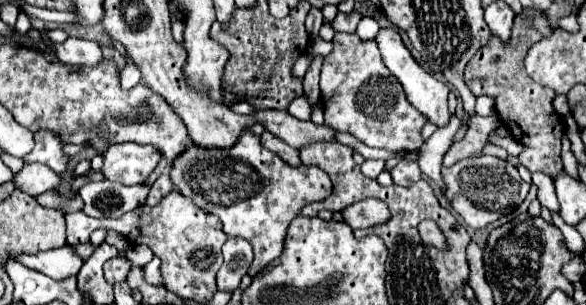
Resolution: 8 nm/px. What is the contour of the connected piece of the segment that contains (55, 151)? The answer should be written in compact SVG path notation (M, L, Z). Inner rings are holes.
M38 131L34 139L36 139L36 147L30 155L24 157L24 163L38 161L38 163L48 165L54 173L62 173L68 163L68 157L62 153L64 143L50 131Z

